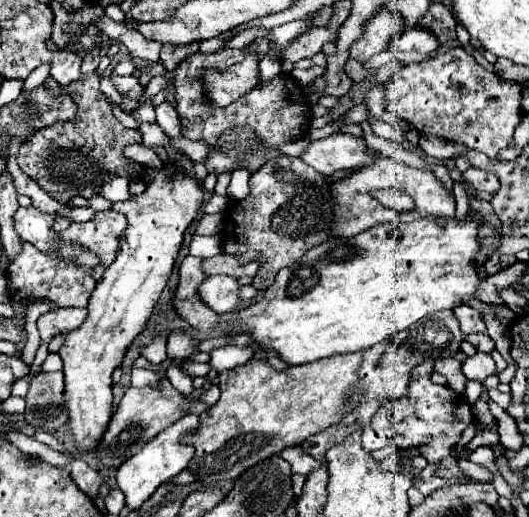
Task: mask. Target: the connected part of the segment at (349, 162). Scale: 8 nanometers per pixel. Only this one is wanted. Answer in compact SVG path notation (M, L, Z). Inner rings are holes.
M340 132L310 142L308 148L300 154L300 158L324 176L330 176L336 170L356 170L374 160L366 152L366 144L362 138Z

